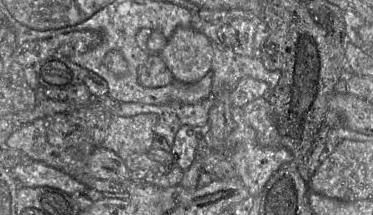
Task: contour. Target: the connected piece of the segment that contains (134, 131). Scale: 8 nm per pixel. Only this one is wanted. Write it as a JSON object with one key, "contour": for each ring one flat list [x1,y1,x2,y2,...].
{"contour":[[139,114,132,117,114,115,111,117,104,141,97,147,104,147,114,152,124,161,135,153,146,151,154,142,163,142,163,138,154,133,155,119,156,116,151,114]]}

